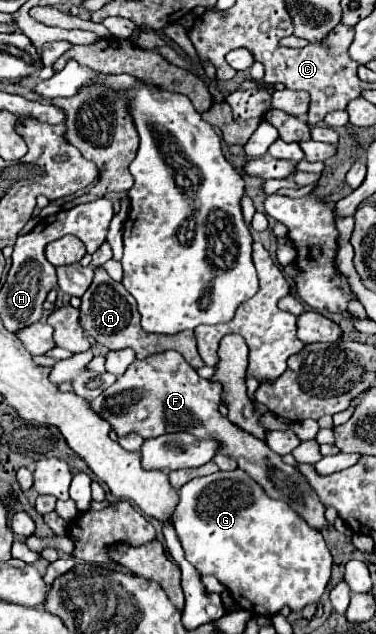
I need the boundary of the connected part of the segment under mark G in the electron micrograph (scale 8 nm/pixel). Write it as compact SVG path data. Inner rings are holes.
M239 468L187 482L179 490L179 502L171 520L183 546L185 560L191 562L199 574L215 576L231 592L235 604L251 614L275 616L283 606L289 606L291 612L301 612L307 604L319 602L325 592L333 558L323 534L301 520L289 504L269 498L265 490Z

